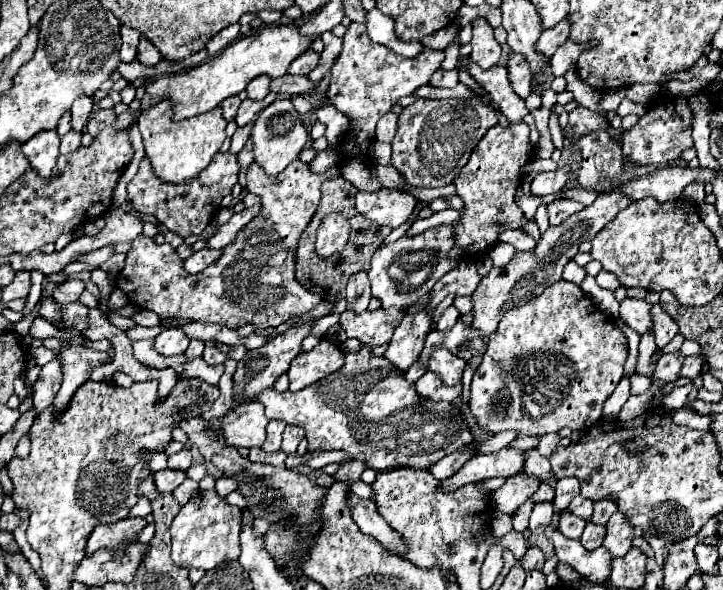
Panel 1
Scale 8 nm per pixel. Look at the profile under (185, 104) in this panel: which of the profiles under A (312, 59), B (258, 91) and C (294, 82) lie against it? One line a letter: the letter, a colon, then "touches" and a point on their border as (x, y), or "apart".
A: touches (295, 58)
B: touches (256, 77)
C: touches (278, 76)

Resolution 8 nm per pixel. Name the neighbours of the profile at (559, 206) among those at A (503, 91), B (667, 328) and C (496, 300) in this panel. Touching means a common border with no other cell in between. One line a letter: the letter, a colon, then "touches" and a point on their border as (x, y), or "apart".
A: apart
B: apart
C: touches (567, 218)

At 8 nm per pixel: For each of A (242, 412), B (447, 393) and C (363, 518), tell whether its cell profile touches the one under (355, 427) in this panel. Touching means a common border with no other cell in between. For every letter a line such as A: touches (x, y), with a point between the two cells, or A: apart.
A: touches (264, 407)
B: touches (429, 400)
C: apart

